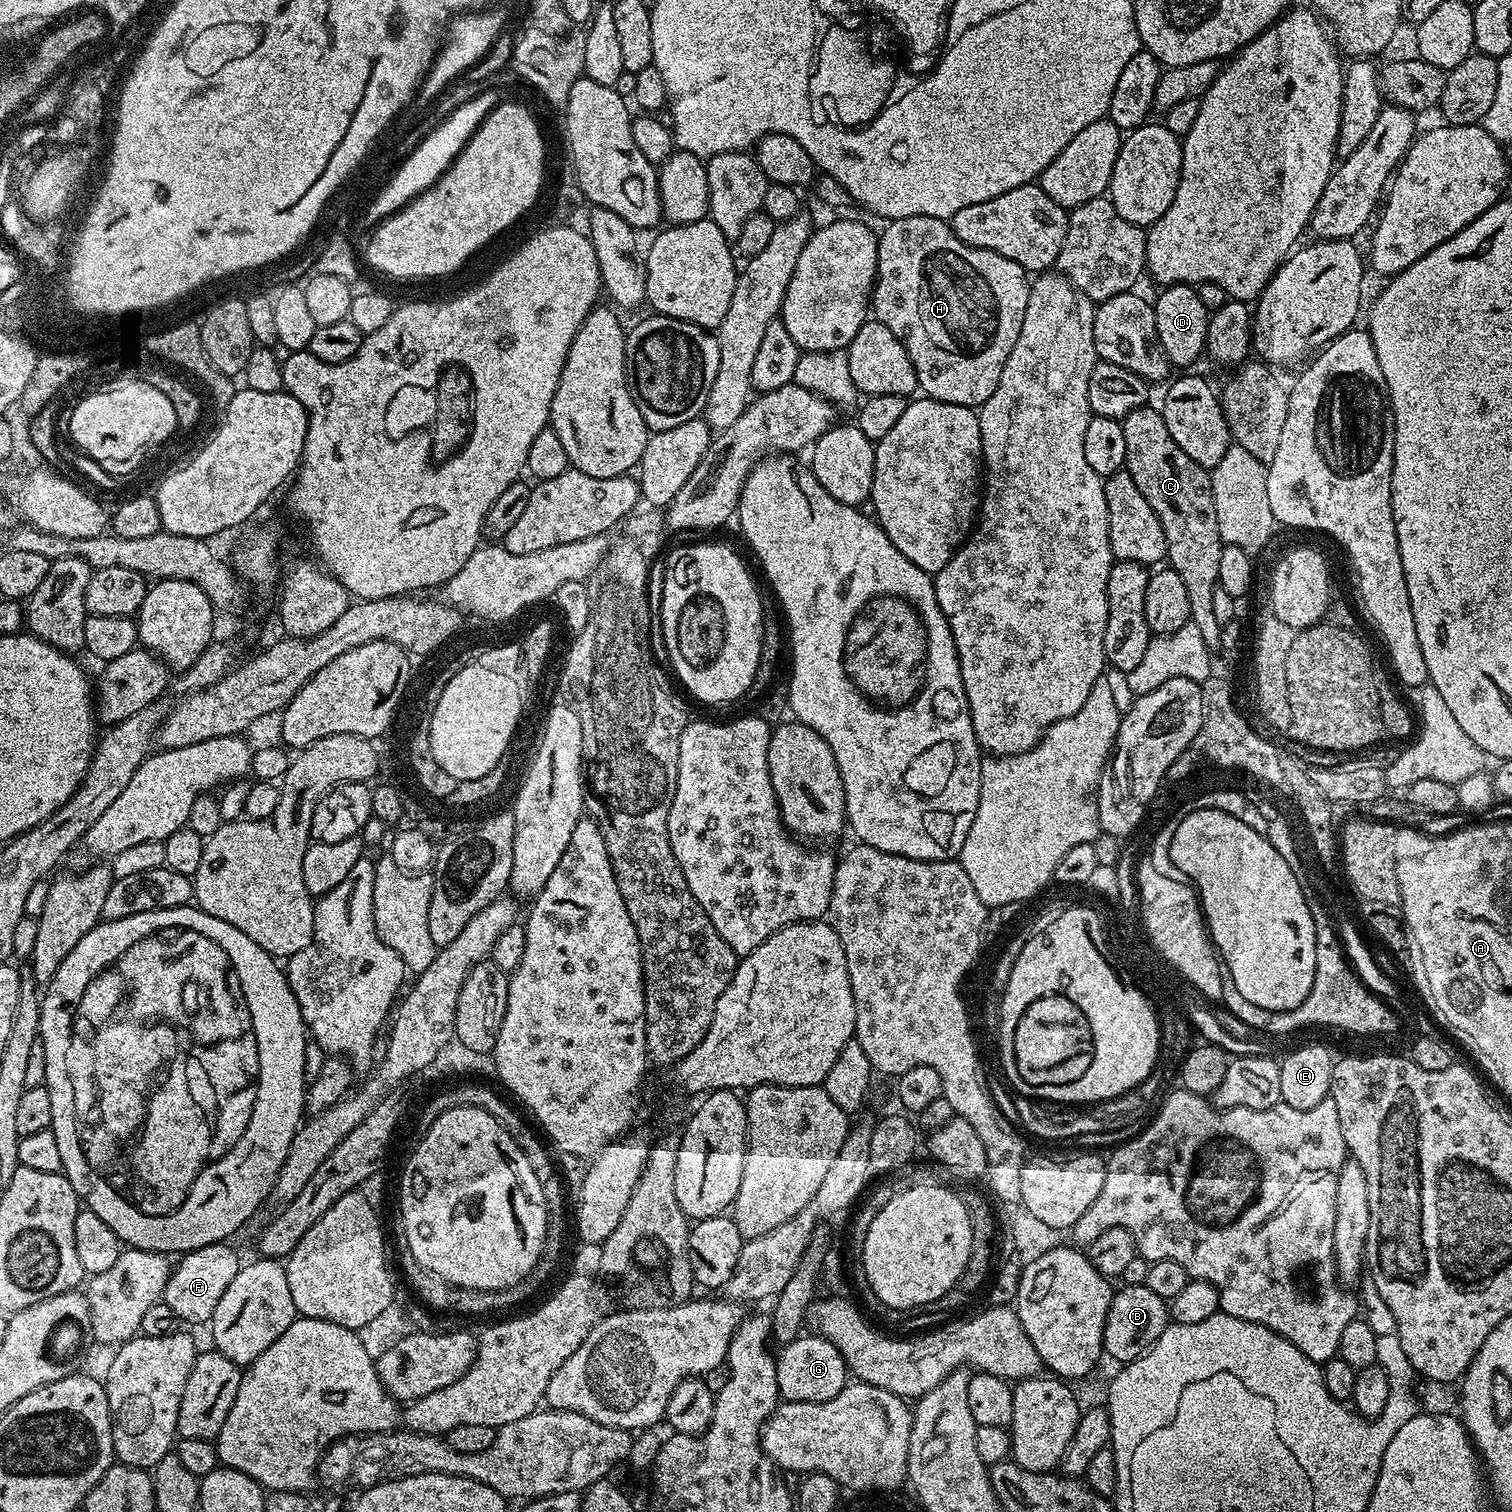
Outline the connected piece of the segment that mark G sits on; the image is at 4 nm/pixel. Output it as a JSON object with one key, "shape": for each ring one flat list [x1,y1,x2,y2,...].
{"shape":[[801,1334,783,1345,776,1356,776,1382,780,1400,787,1402,826,1402,850,1383,848,1363,840,1351,824,1336]]}

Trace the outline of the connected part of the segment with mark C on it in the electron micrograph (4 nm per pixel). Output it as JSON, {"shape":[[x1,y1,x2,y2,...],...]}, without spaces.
{"shape":[[1145,406,1134,410,1122,423,1126,434,1124,468,1130,478,1134,478,1146,502,1150,502,1150,510,1158,514,1158,522,1162,522,1168,547,1166,560,1186,586,1192,615,1190,622,1198,626,1208,649,1219,649,1222,625,1214,618,1214,590,1220,583,1218,558,1222,558,1224,544,1220,539,1209,469,1198,466,1198,462,1170,438,1170,430,1166,430,1159,407]]}

